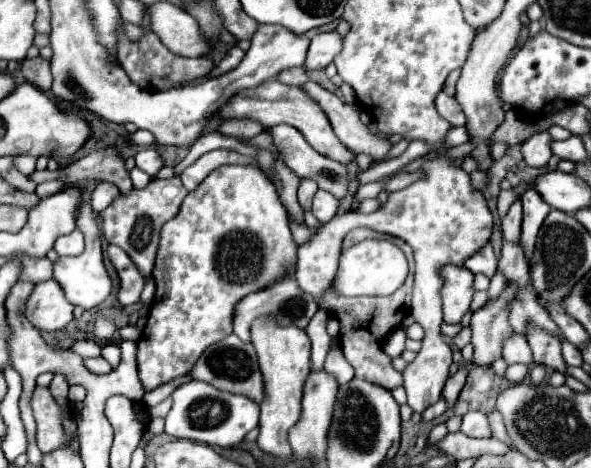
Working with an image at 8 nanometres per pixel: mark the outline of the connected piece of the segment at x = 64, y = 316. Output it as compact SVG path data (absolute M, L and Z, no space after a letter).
M46 280L34 286L24 314L34 328L42 332L56 332L72 320L72 310L74 306L66 300L62 288L54 284L54 280Z

